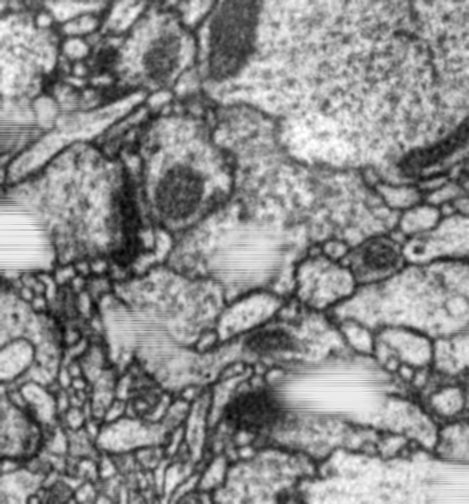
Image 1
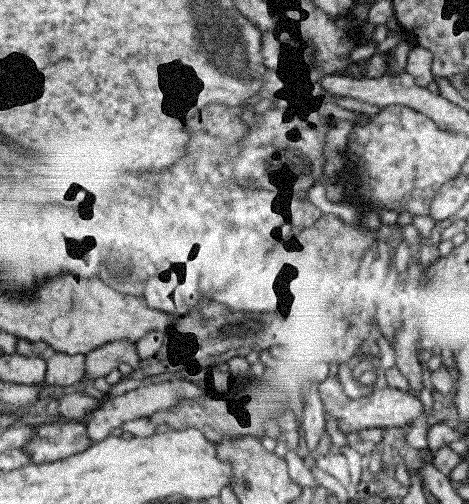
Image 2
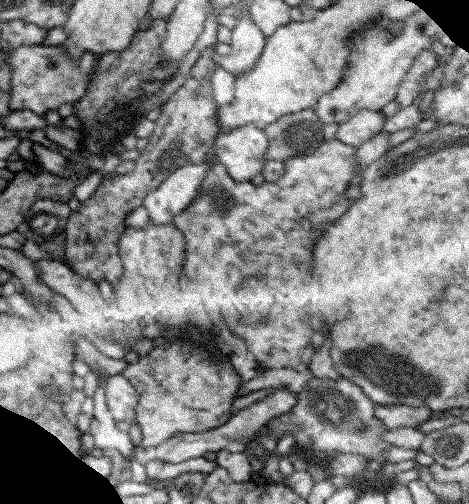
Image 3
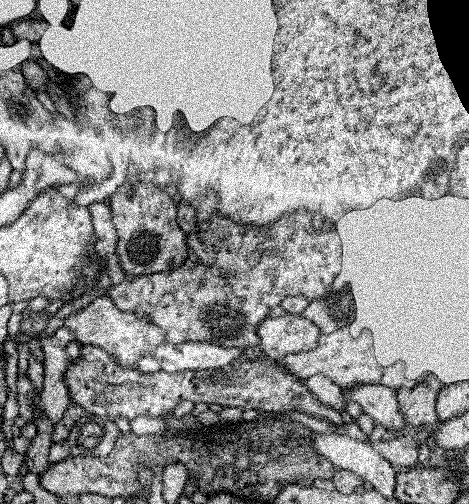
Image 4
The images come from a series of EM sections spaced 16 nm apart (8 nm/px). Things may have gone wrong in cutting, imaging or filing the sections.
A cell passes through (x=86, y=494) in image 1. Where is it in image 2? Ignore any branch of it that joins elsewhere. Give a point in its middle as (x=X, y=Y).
(x=446, y=460)

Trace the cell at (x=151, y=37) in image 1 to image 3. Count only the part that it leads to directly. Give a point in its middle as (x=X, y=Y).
(x=329, y=418)

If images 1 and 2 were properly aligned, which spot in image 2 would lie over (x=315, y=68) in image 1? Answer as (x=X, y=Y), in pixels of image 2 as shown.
(x=138, y=73)

